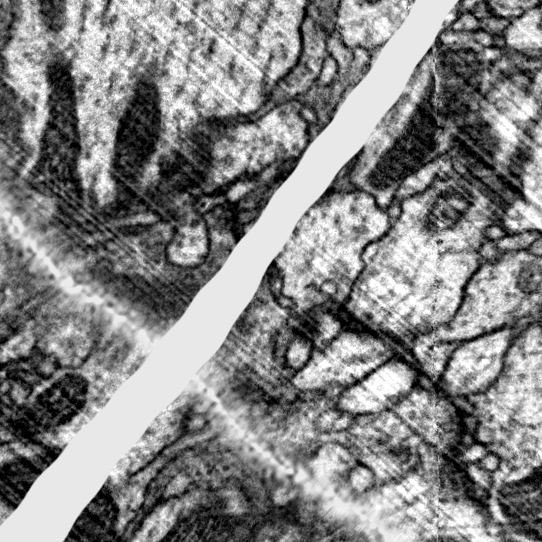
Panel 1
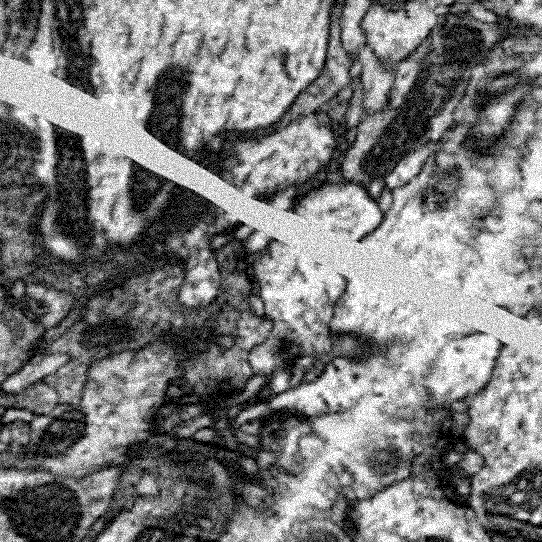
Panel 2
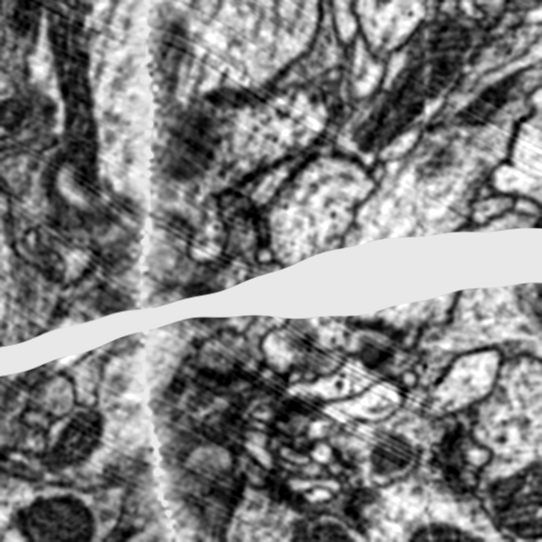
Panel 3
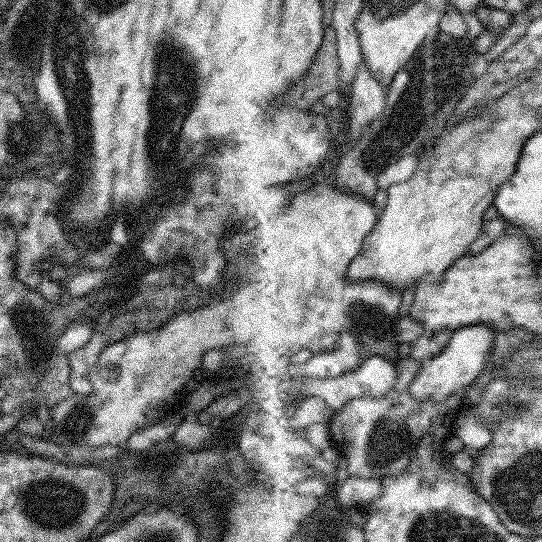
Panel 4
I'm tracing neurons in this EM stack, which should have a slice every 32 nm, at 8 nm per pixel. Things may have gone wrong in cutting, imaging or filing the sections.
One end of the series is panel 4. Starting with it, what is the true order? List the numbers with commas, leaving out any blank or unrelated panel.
4, 3, 2, 1

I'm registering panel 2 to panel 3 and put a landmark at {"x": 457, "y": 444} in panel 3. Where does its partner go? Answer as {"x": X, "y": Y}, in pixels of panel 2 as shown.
{"x": 451, "y": 447}

